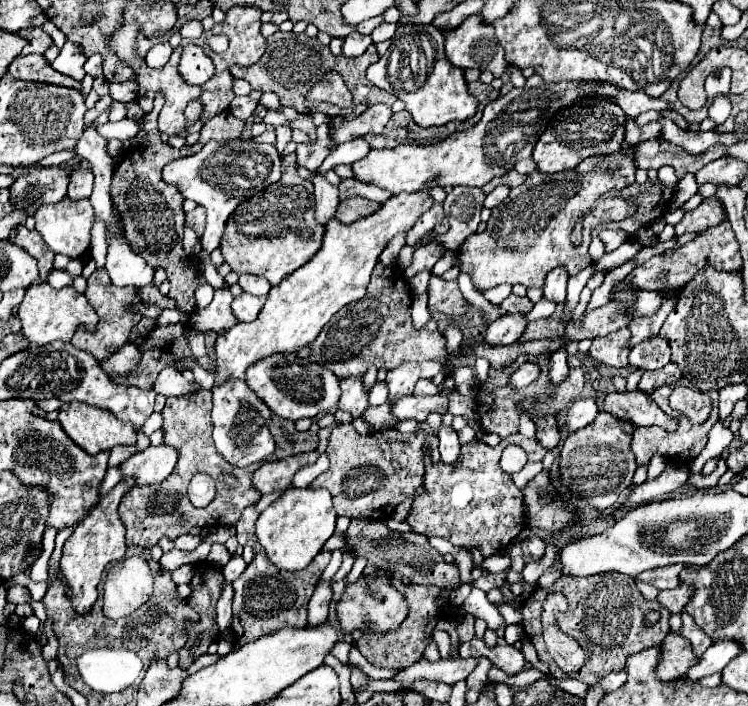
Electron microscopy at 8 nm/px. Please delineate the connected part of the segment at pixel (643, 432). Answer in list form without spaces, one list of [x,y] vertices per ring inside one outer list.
[[[676,383],[663,386],[659,392],[652,392],[650,396],[654,398],[654,402],[656,402],[666,414],[678,420],[678,430],[676,430],[676,432],[668,432],[668,430],[662,430],[662,428],[636,428],[636,430],[634,430],[634,438],[632,438],[632,450],[634,450],[634,454],[636,454],[636,462],[638,462],[638,464],[648,464],[648,460],[650,460],[650,456],[652,456],[654,452],[658,452],[658,454],[662,454],[662,456],[666,456],[666,458],[678,458],[678,460],[682,460],[682,462],[692,460],[696,454],[702,452],[702,448],[704,448],[706,442],[708,442],[708,432],[710,432],[710,428],[719,420],[718,391],[710,390],[706,392],[712,399],[712,410],[708,420],[706,420],[704,424],[692,424],[684,414],[680,416],[678,412],[674,412],[674,410],[670,408],[669,396],[675,386]]]

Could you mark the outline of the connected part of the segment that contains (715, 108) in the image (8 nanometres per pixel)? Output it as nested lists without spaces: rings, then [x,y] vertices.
[[[724,94],[714,96],[710,110],[708,110],[708,116],[710,116],[716,124],[722,124],[722,122],[726,120],[726,116],[730,114],[730,108],[732,108],[732,106],[730,106],[728,96],[724,96]]]

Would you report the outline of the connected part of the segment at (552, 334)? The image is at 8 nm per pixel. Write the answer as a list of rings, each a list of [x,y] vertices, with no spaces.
[[[540,318],[536,322],[528,322],[526,334],[518,338],[518,342],[532,342],[542,338],[560,338],[564,334],[565,324],[560,324],[558,318]]]

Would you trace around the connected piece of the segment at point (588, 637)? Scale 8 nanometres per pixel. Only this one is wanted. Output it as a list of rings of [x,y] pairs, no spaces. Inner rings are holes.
[[[596,574],[590,578],[558,578],[548,592],[562,592],[568,598],[568,610],[560,614],[560,628],[578,640],[578,644],[586,652],[586,664],[566,676],[556,678],[578,678],[584,684],[594,684],[598,678],[618,672],[624,668],[624,662],[630,654],[636,654],[644,648],[658,646],[666,634],[670,612],[666,612],[656,600],[648,602],[642,598],[642,594],[636,588],[634,578],[626,574]],[[650,610],[656,610],[660,614],[660,620],[656,622],[656,632],[646,626],[646,616]]]

